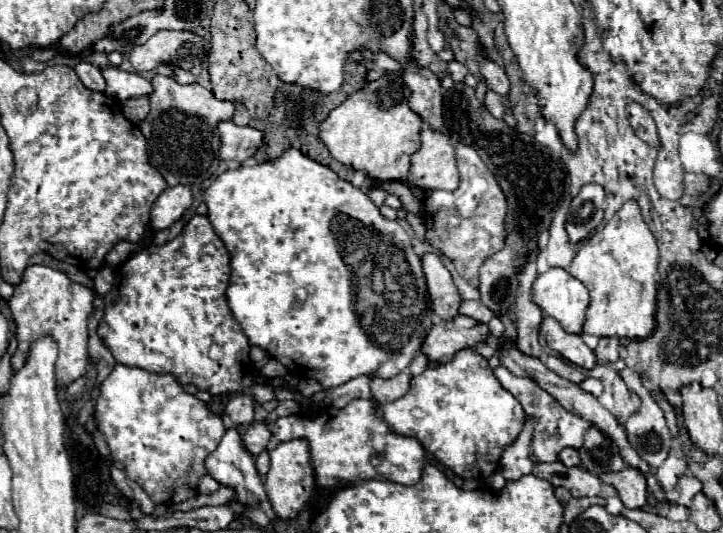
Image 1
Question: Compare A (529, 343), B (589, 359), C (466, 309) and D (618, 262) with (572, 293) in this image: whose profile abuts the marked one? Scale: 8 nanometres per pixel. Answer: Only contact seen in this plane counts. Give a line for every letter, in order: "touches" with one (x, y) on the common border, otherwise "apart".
A: touches (532, 298)
B: touches (561, 325)
C: apart
D: touches (588, 296)

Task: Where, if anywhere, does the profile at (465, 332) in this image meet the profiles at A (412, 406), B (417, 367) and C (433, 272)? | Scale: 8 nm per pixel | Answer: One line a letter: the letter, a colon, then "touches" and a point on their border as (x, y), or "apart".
A: touches (452, 356)
B: touches (425, 356)
C: touches (450, 319)

